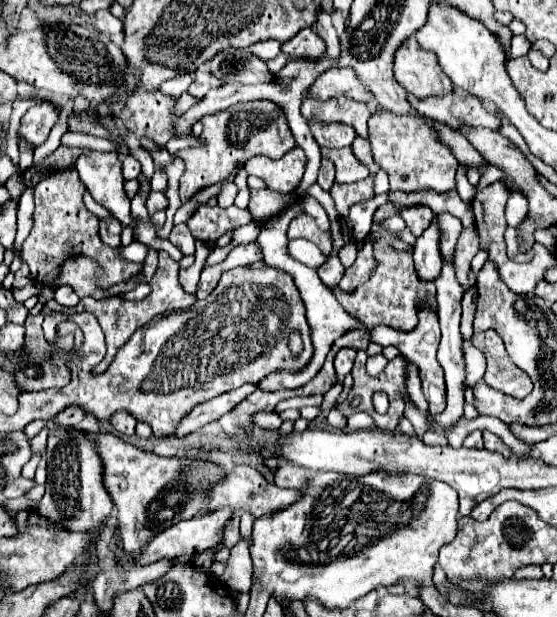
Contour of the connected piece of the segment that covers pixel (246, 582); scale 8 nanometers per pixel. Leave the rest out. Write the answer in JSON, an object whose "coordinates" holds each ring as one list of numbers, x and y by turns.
{"coordinates":[[240,538,240,542,232,548,230,558,226,562,222,582,232,592,250,592,250,586,252,586,252,560,250,560,246,538]]}

